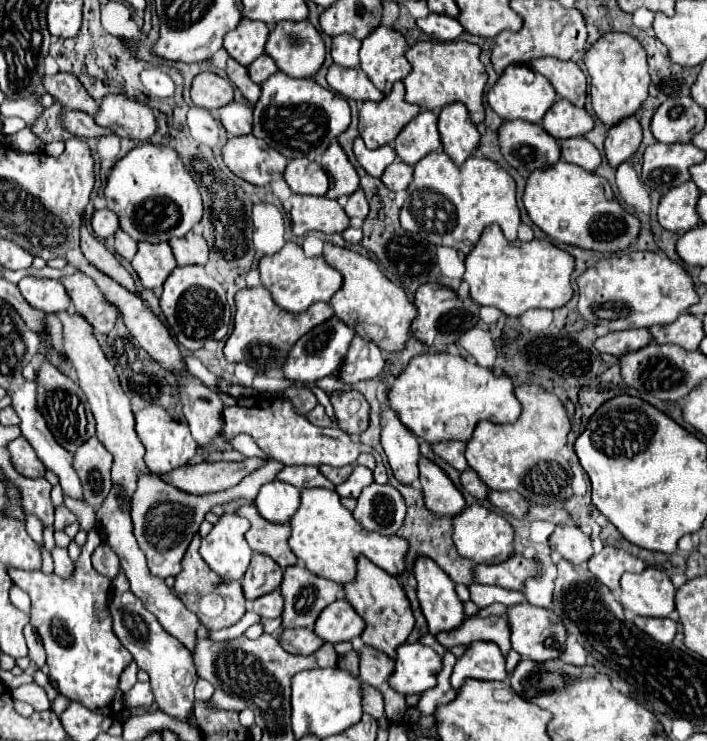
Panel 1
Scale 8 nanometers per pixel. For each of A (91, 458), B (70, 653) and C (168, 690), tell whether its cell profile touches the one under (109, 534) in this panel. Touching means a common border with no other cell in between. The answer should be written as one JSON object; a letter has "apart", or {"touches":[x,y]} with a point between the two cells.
{"A":{"touches":[104,498]},"B":{"touches":[99,533]},"C":{"touches":[154,614]}}

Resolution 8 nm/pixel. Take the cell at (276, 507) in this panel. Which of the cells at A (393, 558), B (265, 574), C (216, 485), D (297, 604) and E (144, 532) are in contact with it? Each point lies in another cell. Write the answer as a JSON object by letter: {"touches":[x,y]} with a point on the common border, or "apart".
{"A":{"touches":[297,509]},"B":"apart","C":"apart","D":"apart","E":{"touches":[262,485]}}

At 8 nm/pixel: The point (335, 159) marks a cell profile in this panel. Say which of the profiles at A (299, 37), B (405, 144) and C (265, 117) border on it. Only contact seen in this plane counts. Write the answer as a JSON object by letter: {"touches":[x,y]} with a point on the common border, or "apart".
{"A":"apart","B":"apart","C":{"touches":[325,149]}}

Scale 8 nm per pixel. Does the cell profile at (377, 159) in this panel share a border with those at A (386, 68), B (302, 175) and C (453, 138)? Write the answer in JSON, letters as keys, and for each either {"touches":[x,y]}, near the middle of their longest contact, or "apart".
{"A":"apart","B":"apart","C":"apart"}

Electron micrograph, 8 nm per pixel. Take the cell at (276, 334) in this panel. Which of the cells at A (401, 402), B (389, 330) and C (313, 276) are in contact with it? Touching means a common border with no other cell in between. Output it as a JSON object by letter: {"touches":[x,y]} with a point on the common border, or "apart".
{"A":"apart","B":{"touches":[332,308]},"C":{"touches":[286,309]}}

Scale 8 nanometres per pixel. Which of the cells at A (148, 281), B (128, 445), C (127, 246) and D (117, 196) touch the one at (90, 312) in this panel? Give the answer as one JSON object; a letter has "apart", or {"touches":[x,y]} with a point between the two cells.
{"A":"apart","B":{"touches":[87,322]},"C":"apart","D":"apart"}

